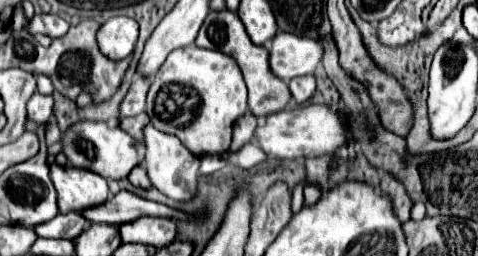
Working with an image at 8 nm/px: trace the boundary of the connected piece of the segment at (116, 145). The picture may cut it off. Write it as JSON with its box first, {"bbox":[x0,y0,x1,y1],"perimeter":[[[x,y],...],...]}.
{"bbox":[60,119,142,179],"perimeter":[[[86,119],[78,121],[64,131],[60,143],[62,143],[62,153],[66,155],[70,165],[92,169],[106,179],[128,177],[130,169],[142,163],[142,151],[140,151],[142,143],[132,139],[118,125],[106,123],[106,121],[86,121]]]}

